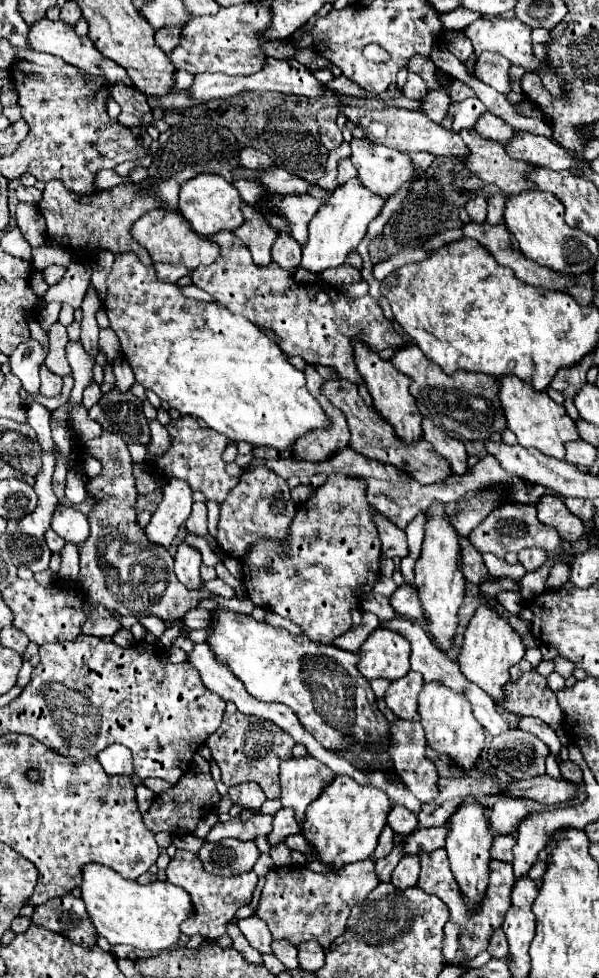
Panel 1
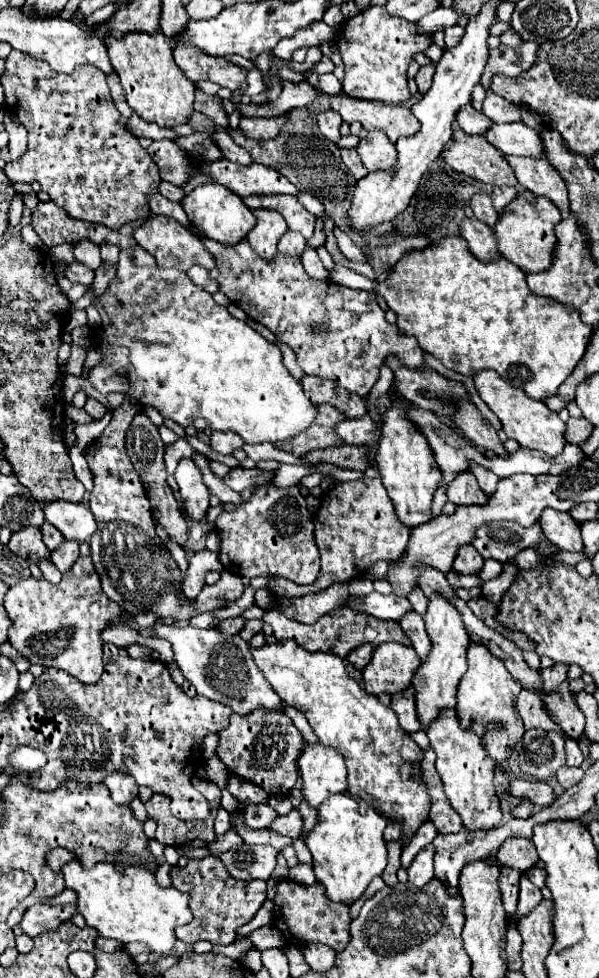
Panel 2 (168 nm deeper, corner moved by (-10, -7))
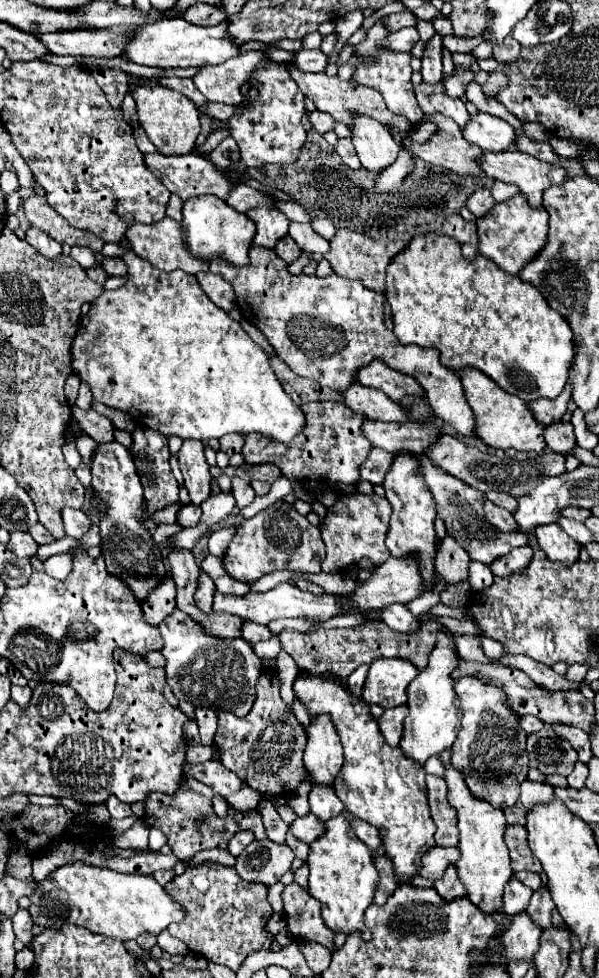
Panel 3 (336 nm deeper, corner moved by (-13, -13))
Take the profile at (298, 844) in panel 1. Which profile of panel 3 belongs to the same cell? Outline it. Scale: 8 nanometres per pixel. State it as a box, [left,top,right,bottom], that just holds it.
[145,791,265,861]

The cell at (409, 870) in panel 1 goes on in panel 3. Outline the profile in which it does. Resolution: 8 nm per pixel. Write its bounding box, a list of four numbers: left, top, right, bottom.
[421,847,459,881]

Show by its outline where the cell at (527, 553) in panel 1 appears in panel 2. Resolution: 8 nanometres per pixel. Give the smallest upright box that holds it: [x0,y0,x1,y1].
[512,549,540,569]

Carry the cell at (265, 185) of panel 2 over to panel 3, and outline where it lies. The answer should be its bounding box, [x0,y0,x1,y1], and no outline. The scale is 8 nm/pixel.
[145,151,233,201]

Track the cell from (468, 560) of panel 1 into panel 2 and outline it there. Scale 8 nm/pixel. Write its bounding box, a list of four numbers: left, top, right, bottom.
[454,545,484,575]

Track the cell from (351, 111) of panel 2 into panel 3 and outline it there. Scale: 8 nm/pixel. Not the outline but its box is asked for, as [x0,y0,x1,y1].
[287,67,411,131]

